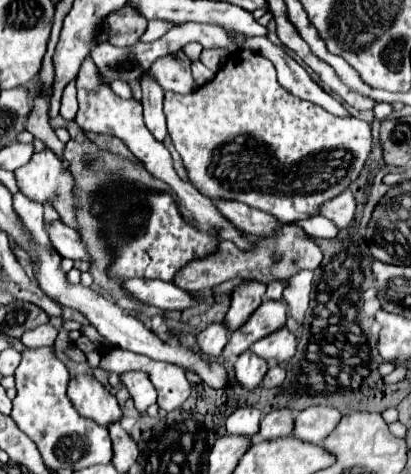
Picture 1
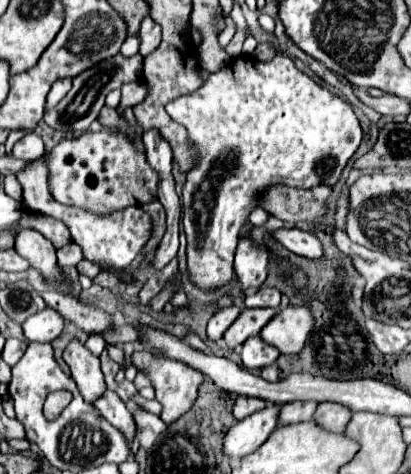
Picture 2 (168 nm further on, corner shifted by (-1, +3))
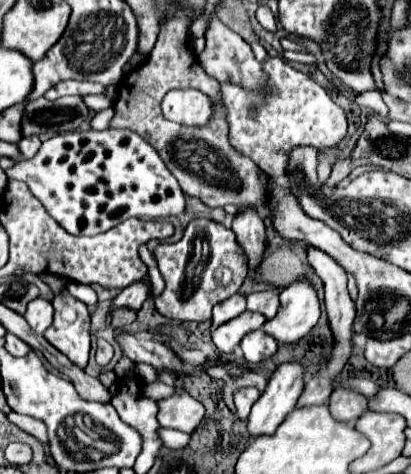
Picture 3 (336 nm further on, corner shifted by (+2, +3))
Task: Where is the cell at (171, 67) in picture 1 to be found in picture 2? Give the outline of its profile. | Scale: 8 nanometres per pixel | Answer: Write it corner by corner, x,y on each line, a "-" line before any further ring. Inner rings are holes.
140,80
124,84
124,88
122,88
122,102
120,102
118,110
124,112
126,106
140,104
140,100
144,100
144,96
148,96
148,88
144,88
144,84
140,84

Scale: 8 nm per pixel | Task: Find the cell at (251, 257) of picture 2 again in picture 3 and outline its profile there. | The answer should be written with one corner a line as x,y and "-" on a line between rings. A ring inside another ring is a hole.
243,208
233,218
231,230
237,234
237,242
249,258
249,268
255,268
261,262
265,250
265,224
257,208

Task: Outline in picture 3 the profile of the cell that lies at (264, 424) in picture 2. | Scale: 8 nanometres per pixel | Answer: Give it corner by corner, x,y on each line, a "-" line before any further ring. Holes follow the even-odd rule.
285,362
277,366
267,382
265,392
253,404
247,430
253,436
273,434
287,414
297,406
305,386
305,366
301,362

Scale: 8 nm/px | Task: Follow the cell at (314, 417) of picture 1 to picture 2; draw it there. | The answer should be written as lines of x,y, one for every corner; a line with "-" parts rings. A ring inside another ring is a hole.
322,402
318,404
316,416
312,416
312,420
320,424
320,428
328,428
328,432
344,432
350,416
352,412
346,406
334,402

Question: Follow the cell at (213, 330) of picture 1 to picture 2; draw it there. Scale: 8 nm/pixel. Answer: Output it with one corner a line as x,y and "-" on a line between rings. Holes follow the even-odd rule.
228,306
228,308
222,308
222,310
218,310
212,318
210,318
210,322
208,322
208,340
210,342
220,342
222,340
222,336
224,336
224,332
230,328
230,324
238,318
238,314
240,314
240,308
238,306

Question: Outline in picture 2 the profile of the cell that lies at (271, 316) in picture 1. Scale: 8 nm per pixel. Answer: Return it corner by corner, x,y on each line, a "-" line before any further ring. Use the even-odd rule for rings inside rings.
244,308
234,324
226,330
224,342
228,348
238,350
248,338
258,336
260,330
272,320
272,316
276,316
274,308

